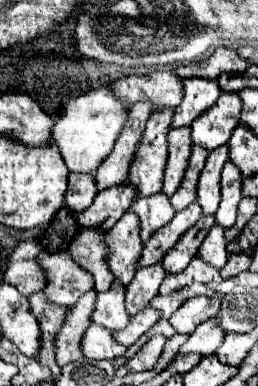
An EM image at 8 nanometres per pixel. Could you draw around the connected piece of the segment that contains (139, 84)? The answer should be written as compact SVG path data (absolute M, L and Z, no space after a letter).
M158 69L148 75L130 75L112 81L110 89L114 91L114 95L126 101L128 109L142 99L148 99L154 111L166 107L174 109L182 101L182 81L170 69Z

